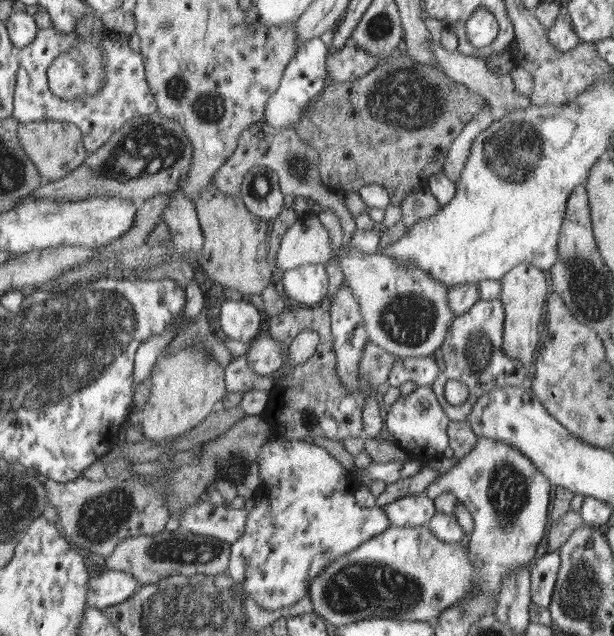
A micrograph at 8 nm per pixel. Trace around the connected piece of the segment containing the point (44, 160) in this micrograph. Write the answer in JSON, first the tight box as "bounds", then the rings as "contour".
{"bounds":[18,119,89,182],"contour":[[[44,119],[26,122],[25,124],[20,122],[18,124],[18,137],[21,137],[22,144],[25,146],[26,154],[29,155],[30,159],[33,159],[32,163],[37,166],[44,182],[58,180],[69,175],[69,172],[72,172],[73,169],[76,169],[79,165],[85,164],[89,157],[88,152],[86,152],[85,143],[82,142],[81,130],[74,126],[71,121]]]}

